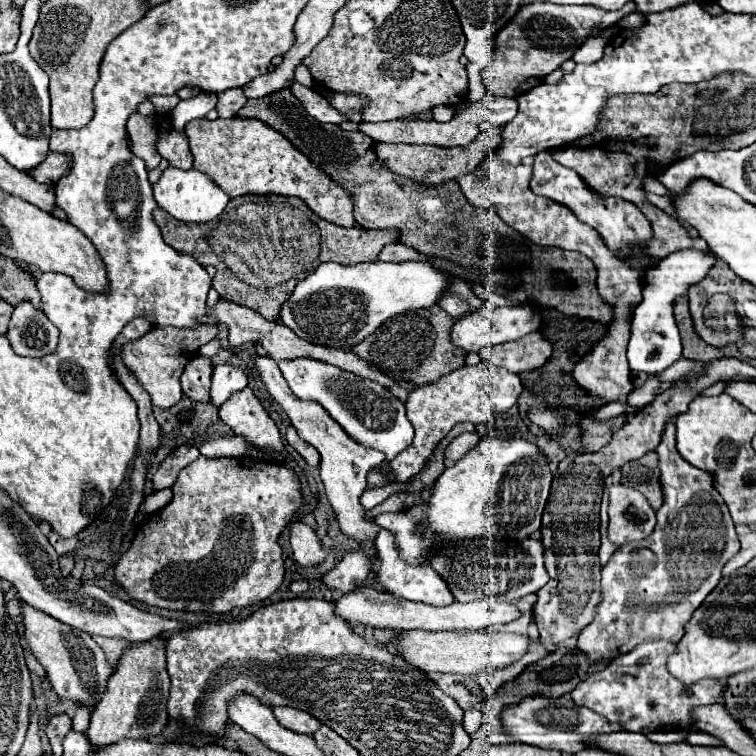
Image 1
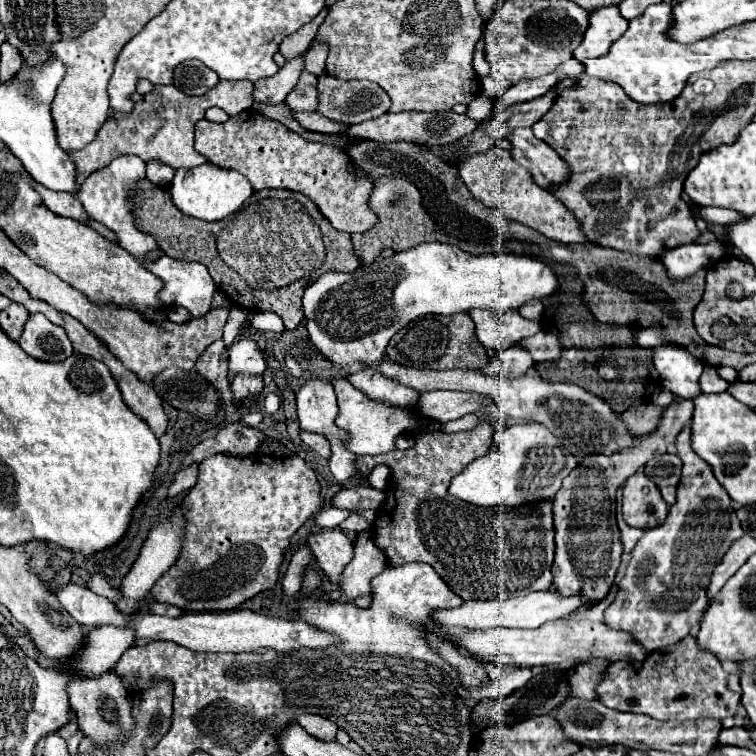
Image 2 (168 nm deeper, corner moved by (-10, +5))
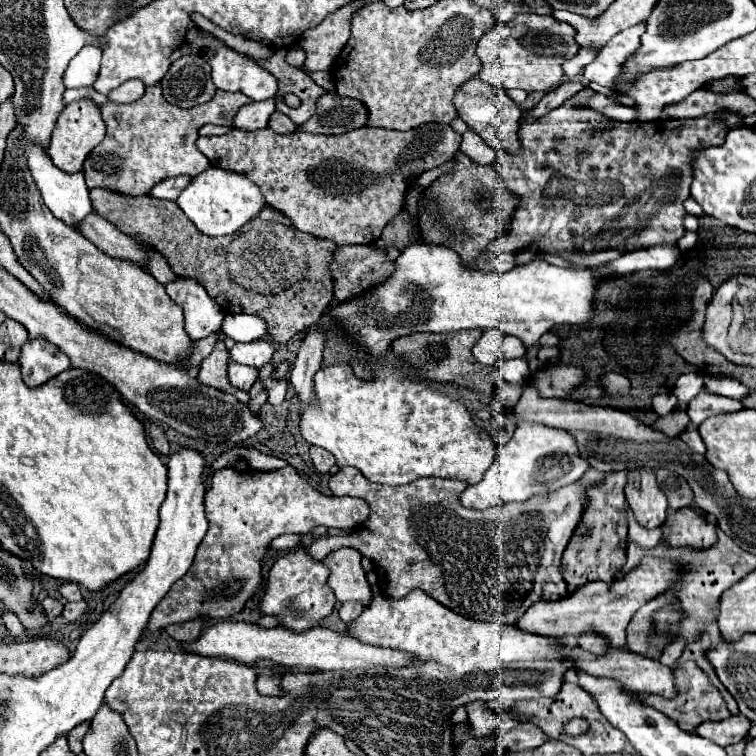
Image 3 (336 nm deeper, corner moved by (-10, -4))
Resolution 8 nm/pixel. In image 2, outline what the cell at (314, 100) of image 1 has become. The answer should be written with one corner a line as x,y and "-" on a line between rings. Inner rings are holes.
302,72
296,88
286,96
286,104
296,112
314,112
318,106
318,92
314,86
314,78
310,72

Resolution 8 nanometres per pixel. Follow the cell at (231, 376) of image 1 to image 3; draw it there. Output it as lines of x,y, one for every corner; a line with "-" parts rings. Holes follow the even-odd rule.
258,339
250,343
236,343
230,349
230,359
240,365
262,369
266,363
270,363
272,353
274,353
272,343
268,343
266,339

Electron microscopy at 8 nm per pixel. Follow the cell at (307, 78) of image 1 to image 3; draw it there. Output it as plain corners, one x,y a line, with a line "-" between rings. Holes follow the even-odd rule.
354,1
338,11
330,13
320,25
308,29
304,37
300,37
300,47
306,51
304,67
308,71
330,71
340,49
344,49
350,37
350,17
364,3

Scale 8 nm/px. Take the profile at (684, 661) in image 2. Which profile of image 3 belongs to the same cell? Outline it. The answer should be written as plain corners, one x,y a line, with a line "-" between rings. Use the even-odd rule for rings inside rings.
686,661
684,665
674,669
674,685
676,685
676,697
672,697
672,699
666,699
660,695
638,695
638,697
644,705
674,719
682,731
692,731
702,721
722,721
722,719
730,717
724,697
720,695
720,691
710,683
708,675
694,661

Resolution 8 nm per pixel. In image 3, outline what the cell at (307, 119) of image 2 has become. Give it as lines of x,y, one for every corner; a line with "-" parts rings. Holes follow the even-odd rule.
280,111
272,113
268,125
270,125
276,133
296,133
296,131
298,131
298,125
296,125
294,121
290,121
290,117
286,117
286,115
280,113

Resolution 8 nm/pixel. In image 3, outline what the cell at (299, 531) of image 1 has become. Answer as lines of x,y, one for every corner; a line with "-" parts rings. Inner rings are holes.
340,547
322,559
322,563
330,569
328,585
340,603
358,601
366,607
372,599
372,591
360,561
362,553
352,547

